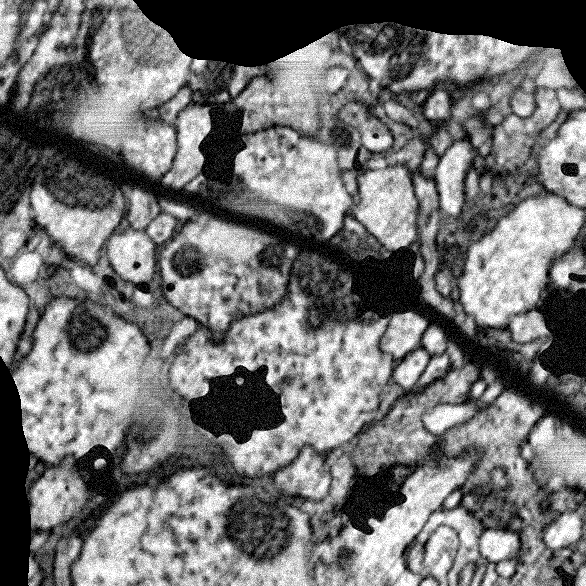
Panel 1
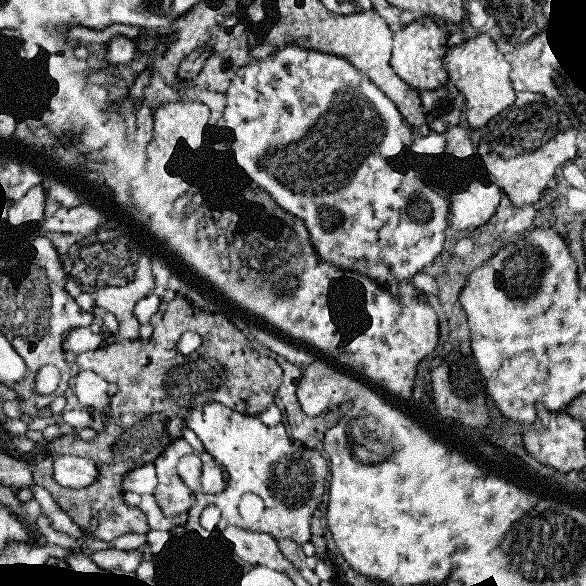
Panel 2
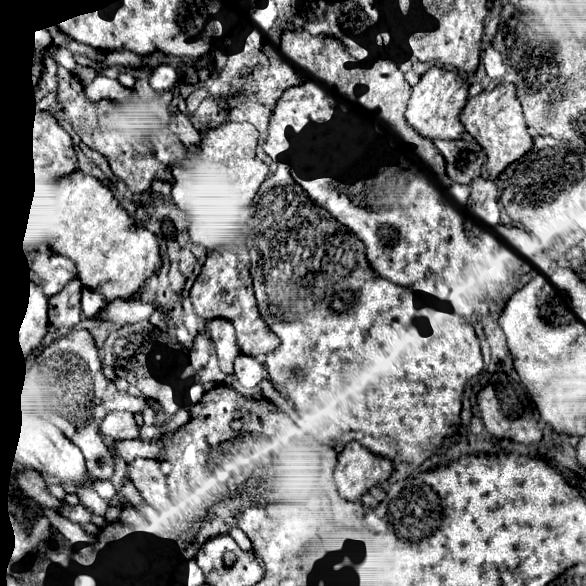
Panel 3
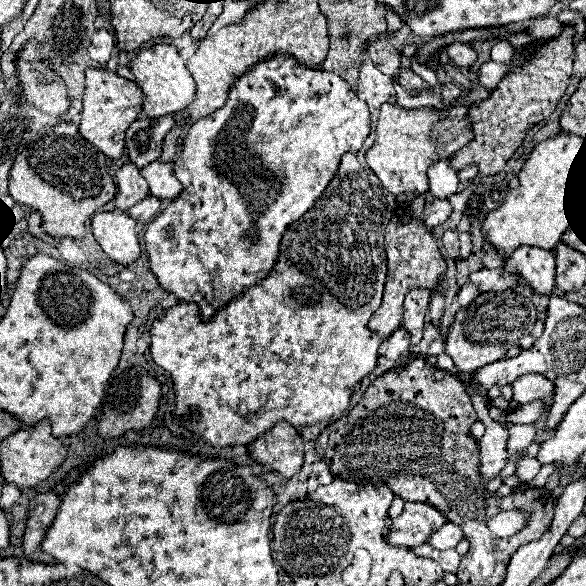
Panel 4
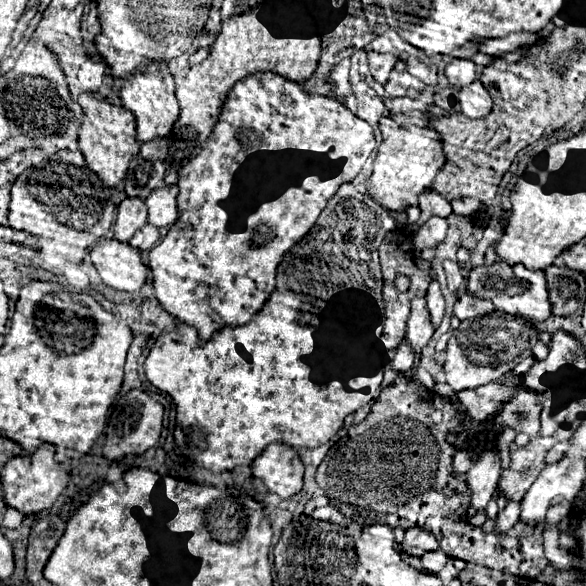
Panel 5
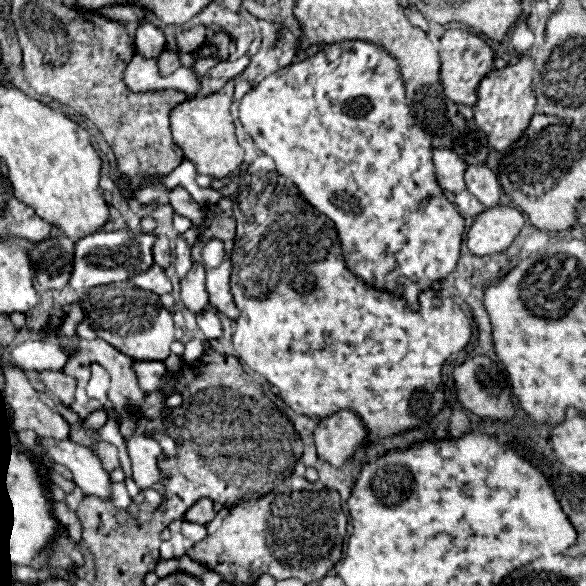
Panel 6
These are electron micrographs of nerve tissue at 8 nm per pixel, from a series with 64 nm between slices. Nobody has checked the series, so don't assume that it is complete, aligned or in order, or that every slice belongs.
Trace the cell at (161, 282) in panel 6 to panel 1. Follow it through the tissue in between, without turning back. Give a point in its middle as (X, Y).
(530, 326)

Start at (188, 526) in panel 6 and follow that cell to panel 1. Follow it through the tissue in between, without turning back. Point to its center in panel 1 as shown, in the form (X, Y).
(497, 545)

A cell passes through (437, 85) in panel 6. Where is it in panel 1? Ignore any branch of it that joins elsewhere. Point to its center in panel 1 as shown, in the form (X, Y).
(286, 99)

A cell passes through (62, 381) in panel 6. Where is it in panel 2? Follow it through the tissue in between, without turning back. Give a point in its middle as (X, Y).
(154, 385)

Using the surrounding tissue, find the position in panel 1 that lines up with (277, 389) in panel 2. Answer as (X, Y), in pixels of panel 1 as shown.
(350, 471)

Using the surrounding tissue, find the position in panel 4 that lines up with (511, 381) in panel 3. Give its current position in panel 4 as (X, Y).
(120, 376)

